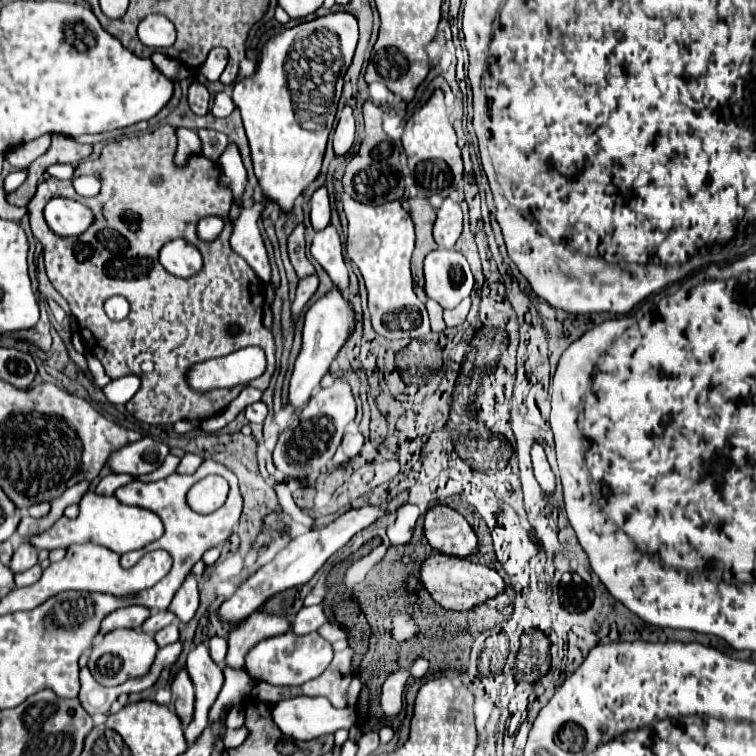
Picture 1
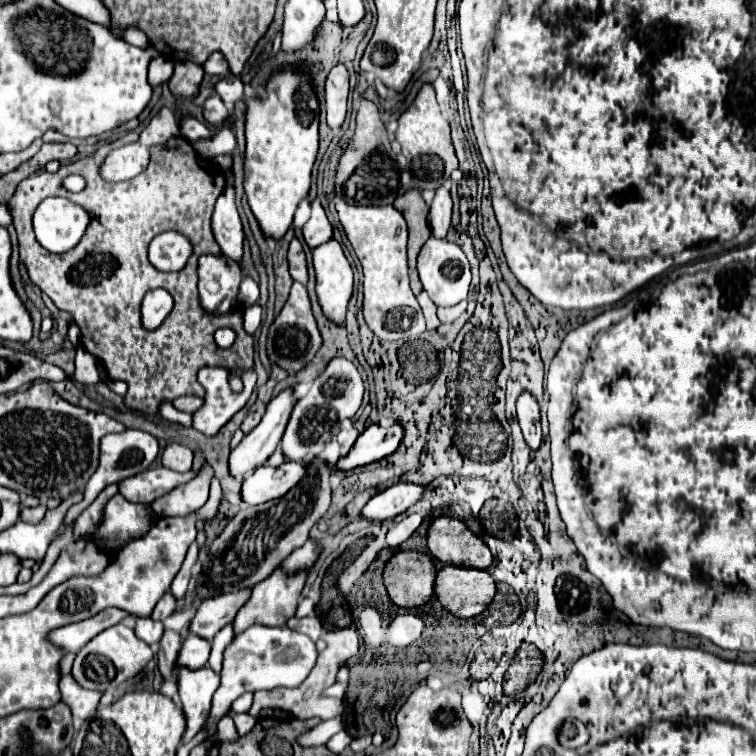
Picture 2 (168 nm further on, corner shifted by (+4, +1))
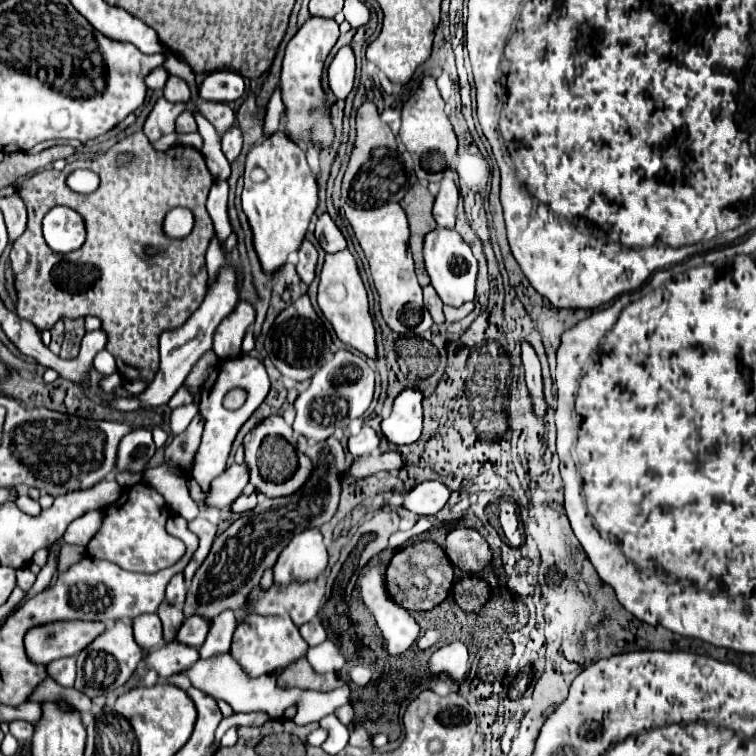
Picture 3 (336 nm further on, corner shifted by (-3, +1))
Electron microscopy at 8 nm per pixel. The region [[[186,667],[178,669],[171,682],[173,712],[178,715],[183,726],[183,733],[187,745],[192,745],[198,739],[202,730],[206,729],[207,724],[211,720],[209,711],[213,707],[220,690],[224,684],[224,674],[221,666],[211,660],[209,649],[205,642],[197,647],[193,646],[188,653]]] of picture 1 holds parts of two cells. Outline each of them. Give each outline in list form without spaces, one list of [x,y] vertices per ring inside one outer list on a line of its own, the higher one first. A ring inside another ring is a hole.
[[[205,642],[197,647],[193,646],[187,656],[185,669],[193,683],[195,696],[193,718],[190,724],[183,728],[189,746],[194,744],[211,720],[209,711],[220,694],[224,684],[224,674],[221,666],[211,660]]]
[[[185,668],[178,669],[171,682],[173,712],[178,715],[183,728],[191,722],[194,714],[194,687]]]

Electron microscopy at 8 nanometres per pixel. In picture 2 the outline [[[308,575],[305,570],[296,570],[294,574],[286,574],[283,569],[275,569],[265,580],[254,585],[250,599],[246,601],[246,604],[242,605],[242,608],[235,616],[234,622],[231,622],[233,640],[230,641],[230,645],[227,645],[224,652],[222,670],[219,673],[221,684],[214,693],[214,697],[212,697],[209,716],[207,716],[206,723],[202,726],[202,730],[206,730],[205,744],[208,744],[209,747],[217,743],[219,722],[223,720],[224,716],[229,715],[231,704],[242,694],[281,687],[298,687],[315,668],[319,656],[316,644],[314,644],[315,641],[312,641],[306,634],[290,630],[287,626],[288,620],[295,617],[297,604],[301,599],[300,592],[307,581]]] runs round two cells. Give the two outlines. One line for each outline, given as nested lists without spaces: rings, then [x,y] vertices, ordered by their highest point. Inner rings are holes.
[[[277,568],[265,580],[254,585],[250,599],[246,601],[246,604],[242,605],[242,608],[235,616],[234,622],[231,622],[233,637],[239,636],[253,624],[269,627],[287,625],[288,620],[295,617],[297,604],[301,599],[300,592],[307,581],[308,575],[305,570],[296,570],[294,574],[286,574],[283,569]]]
[[[253,624],[239,636],[233,637],[223,656],[220,675],[221,684],[212,697],[209,716],[202,730],[206,730],[209,747],[217,743],[218,724],[229,715],[231,704],[242,694],[273,688],[295,688],[311,674],[319,656],[315,641],[306,634],[290,630],[287,625],[279,627]]]

